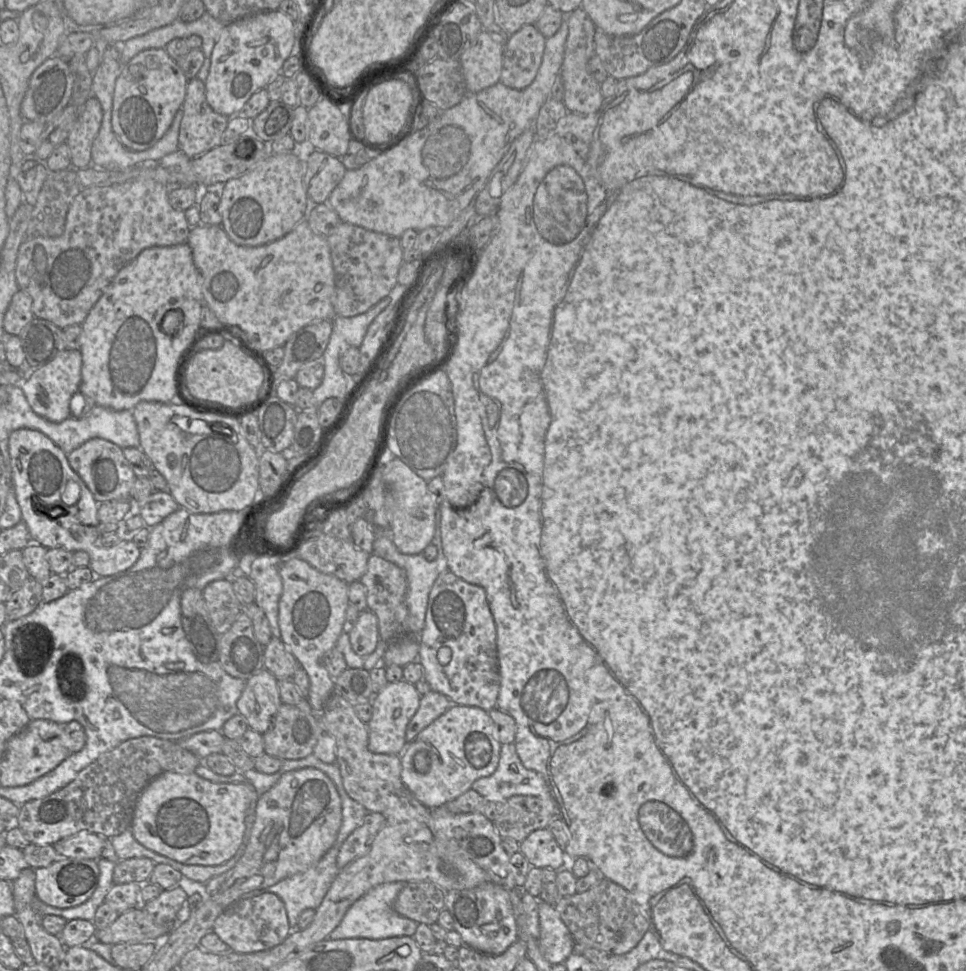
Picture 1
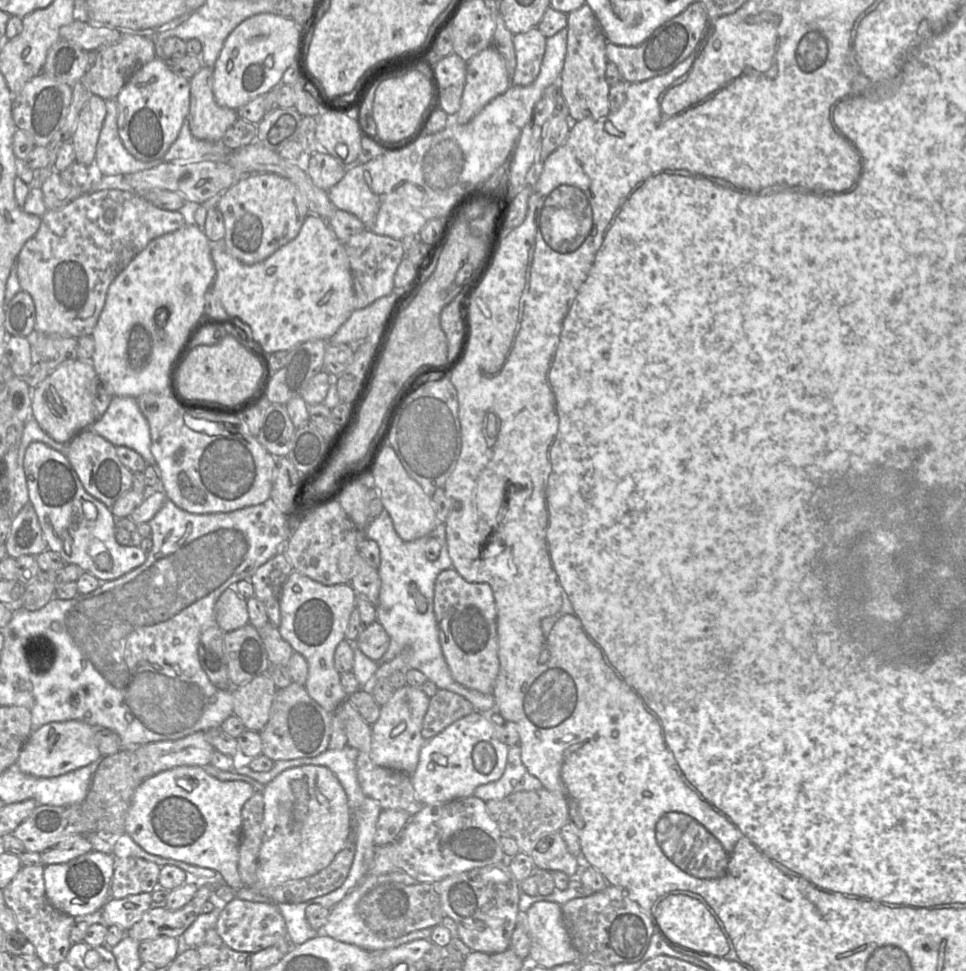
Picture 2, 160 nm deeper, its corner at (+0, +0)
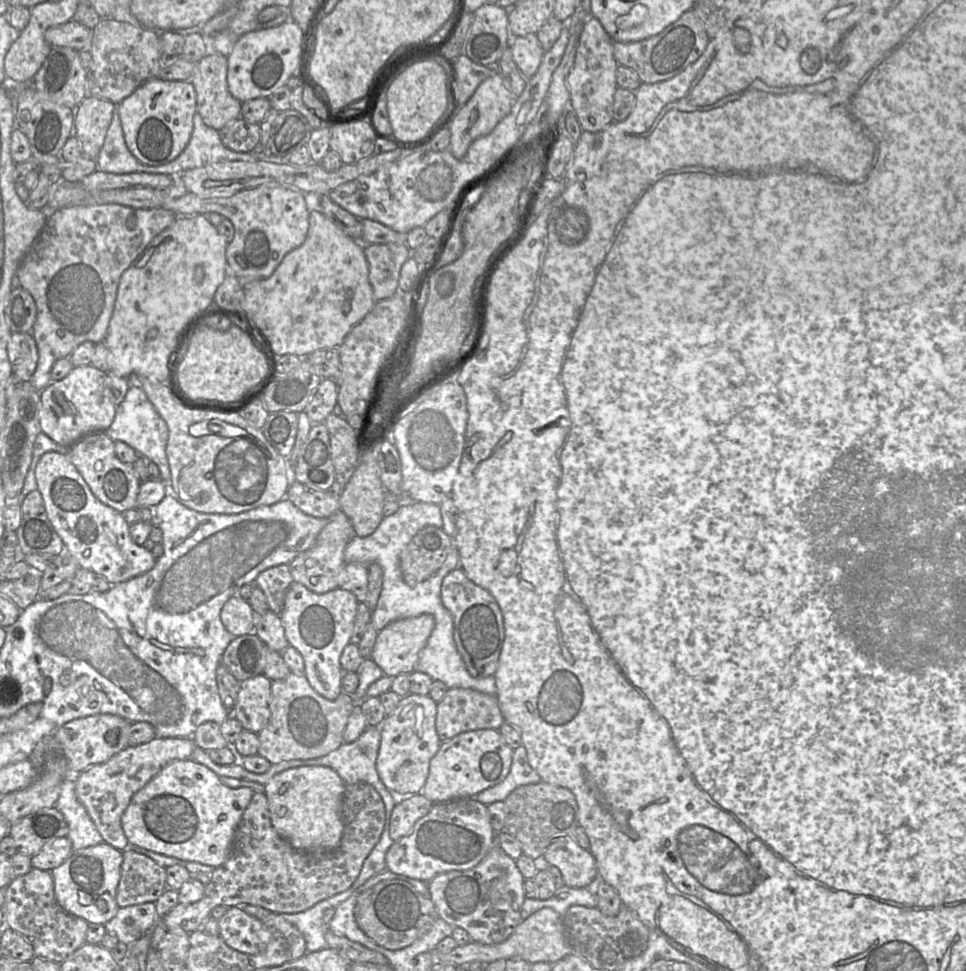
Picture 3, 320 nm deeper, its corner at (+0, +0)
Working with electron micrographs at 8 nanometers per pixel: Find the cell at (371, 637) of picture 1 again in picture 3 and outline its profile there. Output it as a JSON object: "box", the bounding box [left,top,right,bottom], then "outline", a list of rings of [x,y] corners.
{"box":[371,614,435,677],"outline":[[[430,614],[391,622],[378,632],[371,659],[382,669],[385,675],[390,677],[416,671],[419,653],[426,645],[434,626],[435,620]]]}

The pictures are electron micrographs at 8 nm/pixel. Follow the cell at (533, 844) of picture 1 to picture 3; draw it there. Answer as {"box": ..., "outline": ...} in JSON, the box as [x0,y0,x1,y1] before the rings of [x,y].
{"box":[542,836,598,887],"outline":[[[572,836],[554,839],[547,847],[542,862],[556,866],[568,887],[587,887],[598,878],[594,856]]]}

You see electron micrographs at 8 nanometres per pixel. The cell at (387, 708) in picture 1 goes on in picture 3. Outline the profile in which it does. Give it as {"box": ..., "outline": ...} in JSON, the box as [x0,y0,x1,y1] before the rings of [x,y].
{"box":[376,695,442,797],"outline":[[[428,695],[401,697],[391,715],[380,725],[381,743],[376,770],[383,784],[398,797],[421,793],[429,774],[430,761],[442,743],[436,730],[437,703]]]}

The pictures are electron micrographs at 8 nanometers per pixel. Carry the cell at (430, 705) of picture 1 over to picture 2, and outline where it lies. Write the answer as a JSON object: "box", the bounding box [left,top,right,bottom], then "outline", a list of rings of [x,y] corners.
{"box":[421,689,474,741],"outline":[[[438,689],[429,700],[429,706],[423,718],[421,735],[426,741],[430,740],[455,721],[474,711],[473,705],[463,696]]]}

